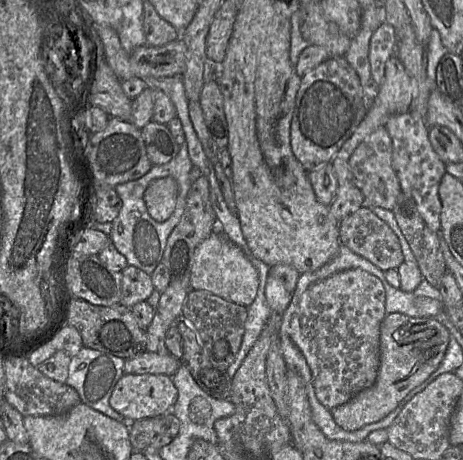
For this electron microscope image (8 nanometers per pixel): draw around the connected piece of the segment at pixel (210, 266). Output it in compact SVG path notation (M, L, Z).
M213 231L195 250L190 286L191 289L205 290L248 308L256 298L259 275L241 248L233 244L221 232Z

